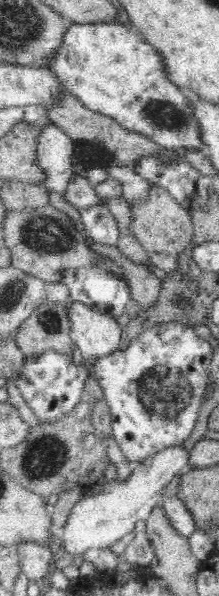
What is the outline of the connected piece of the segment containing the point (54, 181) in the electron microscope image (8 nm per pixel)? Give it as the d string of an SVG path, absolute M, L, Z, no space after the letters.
M54 123L43 125L36 138L36 165L44 173L44 184L62 199L74 174L76 144Z

